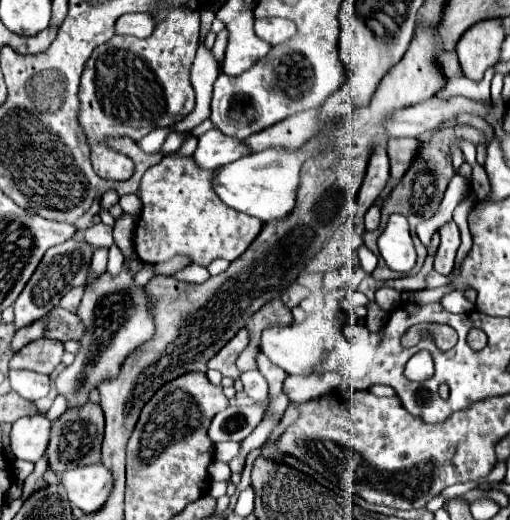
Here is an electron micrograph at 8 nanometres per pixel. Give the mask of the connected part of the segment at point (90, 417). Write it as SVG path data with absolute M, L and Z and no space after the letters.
M93 401L85 403L83 407L71 407L59 419L51 421L51 439L49 439L49 447L45 453L49 461L49 469L55 473L63 473L67 469L97 463L101 457L103 427L105 427L105 419L103 419L101 405Z

